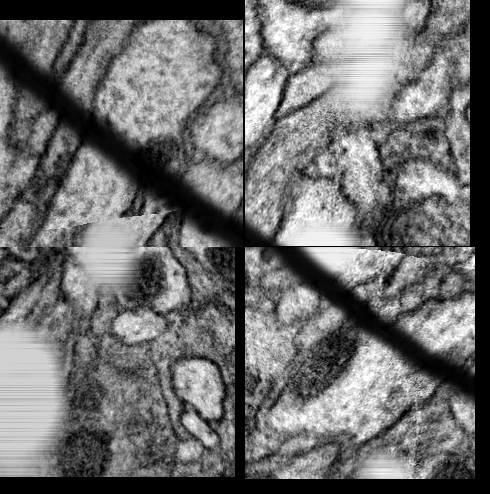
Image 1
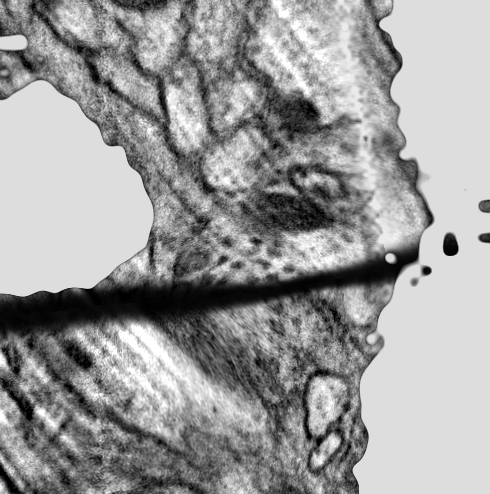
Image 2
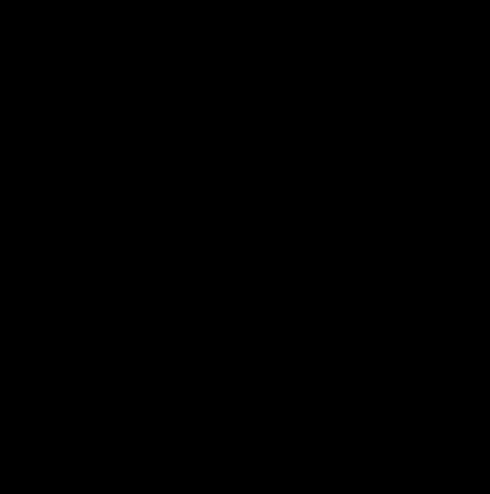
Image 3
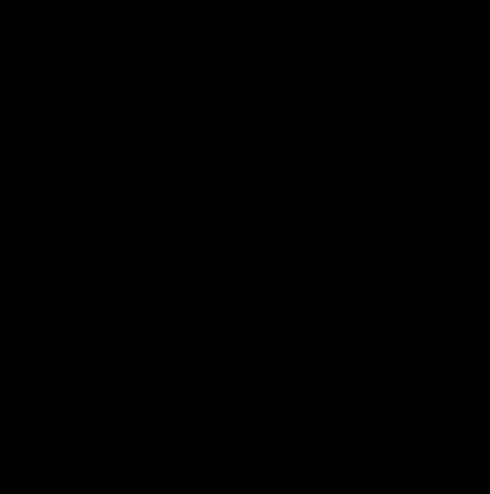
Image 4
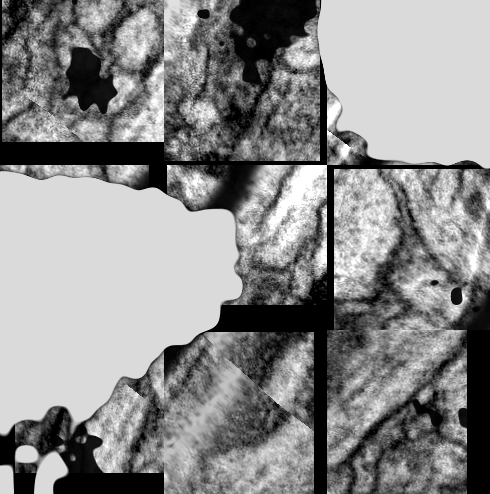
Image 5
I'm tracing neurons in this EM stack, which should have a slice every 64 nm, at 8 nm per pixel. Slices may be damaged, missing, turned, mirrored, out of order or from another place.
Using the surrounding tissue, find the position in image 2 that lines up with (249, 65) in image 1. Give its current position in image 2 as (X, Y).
(196, 62)

